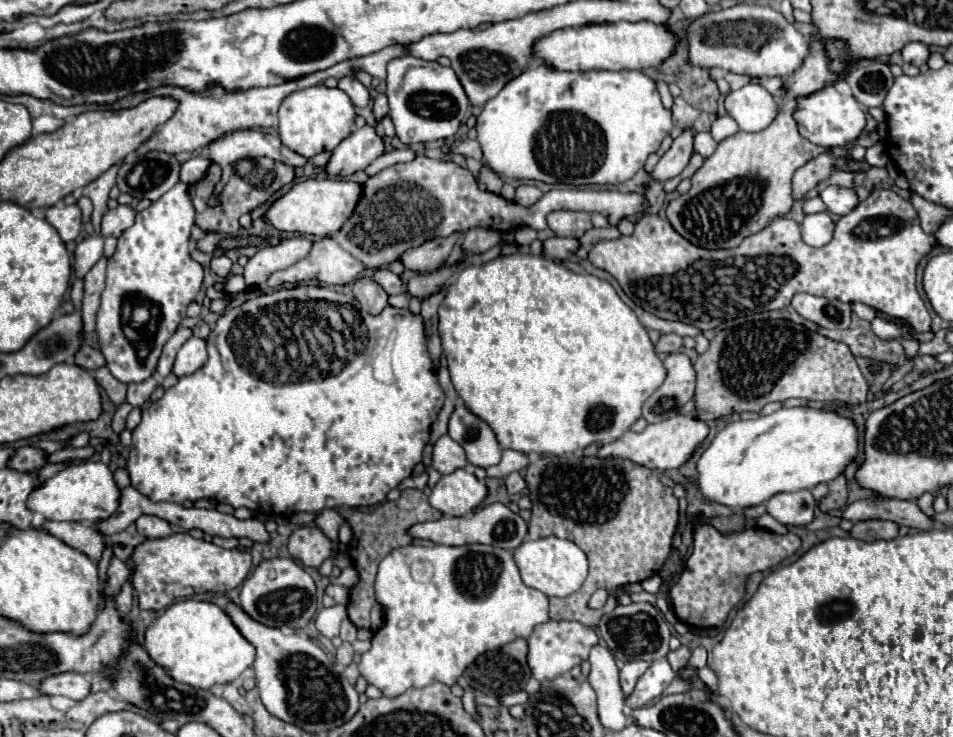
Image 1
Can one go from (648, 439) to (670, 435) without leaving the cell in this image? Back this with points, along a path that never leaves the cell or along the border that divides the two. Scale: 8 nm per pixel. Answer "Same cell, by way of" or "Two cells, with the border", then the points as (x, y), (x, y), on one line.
Same cell, by way of (658, 433)

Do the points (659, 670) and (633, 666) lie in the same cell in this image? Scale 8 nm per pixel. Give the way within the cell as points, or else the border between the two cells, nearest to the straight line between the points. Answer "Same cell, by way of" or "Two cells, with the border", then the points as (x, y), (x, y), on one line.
Two cells, with the border (625, 698), (628, 698), (634, 692), (635, 686), (637, 685), (637, 680), (646, 672), (646, 669), (648, 669), (648, 667), (650, 666), (650, 662)

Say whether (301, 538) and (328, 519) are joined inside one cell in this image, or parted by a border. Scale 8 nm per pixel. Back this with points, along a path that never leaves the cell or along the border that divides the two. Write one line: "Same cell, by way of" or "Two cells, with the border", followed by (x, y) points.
Two cells, with the border (315, 525), (316, 527), (318, 527), (318, 529), (320, 529), (320, 531), (323, 531), (324, 535), (326, 535), (328, 539), (331, 539), (337, 546)

